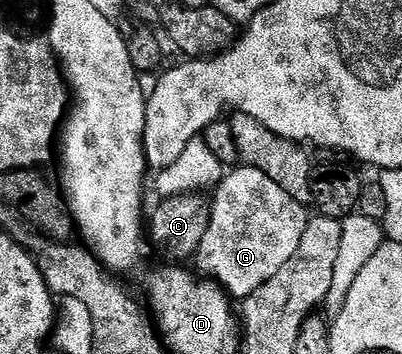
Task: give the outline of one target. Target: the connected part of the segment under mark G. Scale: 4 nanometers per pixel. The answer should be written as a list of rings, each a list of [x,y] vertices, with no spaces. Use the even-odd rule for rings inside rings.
[[[238,167],[222,177],[214,189],[215,197],[210,197],[209,228],[195,251],[193,264],[228,296],[242,302],[296,253],[309,213],[305,205],[289,198],[269,174],[261,174],[256,168]]]

